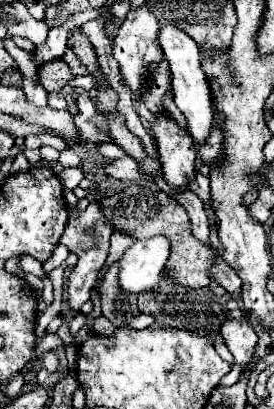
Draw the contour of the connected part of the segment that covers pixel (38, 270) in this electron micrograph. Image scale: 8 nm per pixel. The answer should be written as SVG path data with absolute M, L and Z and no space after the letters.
M20 254L18 258L20 258L20 268L22 268L24 272L30 272L30 274L34 274L34 276L38 276L38 278L44 274L42 264L40 264L38 260L28 258L28 254Z

